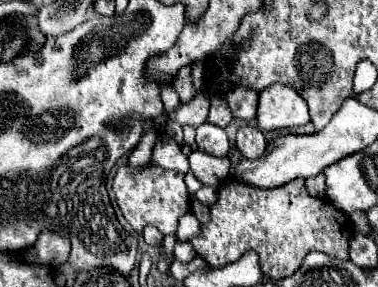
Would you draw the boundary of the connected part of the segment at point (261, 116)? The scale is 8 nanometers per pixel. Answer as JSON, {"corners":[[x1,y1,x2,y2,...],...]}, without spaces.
{"corners":[[272,84,260,92,256,120,262,130,278,130,308,124,310,116,306,100,294,88]]}

